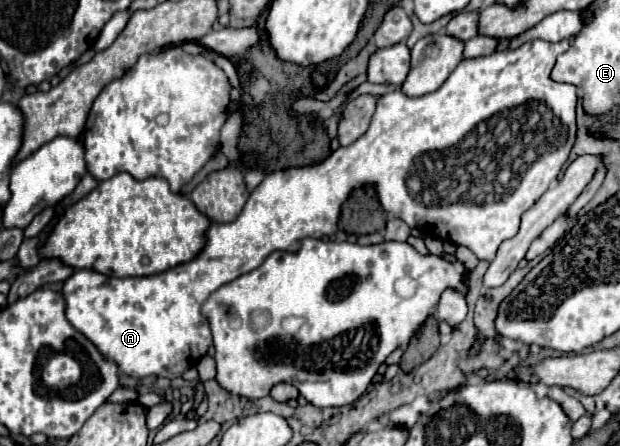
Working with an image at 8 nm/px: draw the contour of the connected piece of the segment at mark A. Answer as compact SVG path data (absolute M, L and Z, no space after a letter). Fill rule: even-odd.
M536 39L514 51L504 49L488 57L464 59L438 91L424 97L412 99L398 89L382 95L368 131L358 141L350 147L338 147L318 165L300 169L290 167L266 175L266 179L250 193L236 221L212 223L208 227L204 233L206 243L192 261L180 263L166 273L126 279L86 269L74 271L62 285L68 321L88 337L102 355L112 359L120 373L130 377L182 377L182 373L190 369L190 361L194 367L212 345L208 321L200 313L208 295L256 269L276 249L296 251L304 237L320 239L336 233L340 205L352 189L368 183L376 185L382 207L394 217L426 235L466 245L478 259L490 263L496 257L500 243L518 233L522 213L528 211L560 175L562 165L568 161L576 143L578 87L558 83L550 77L556 57L570 47L570 41L572 39L550 43Z

